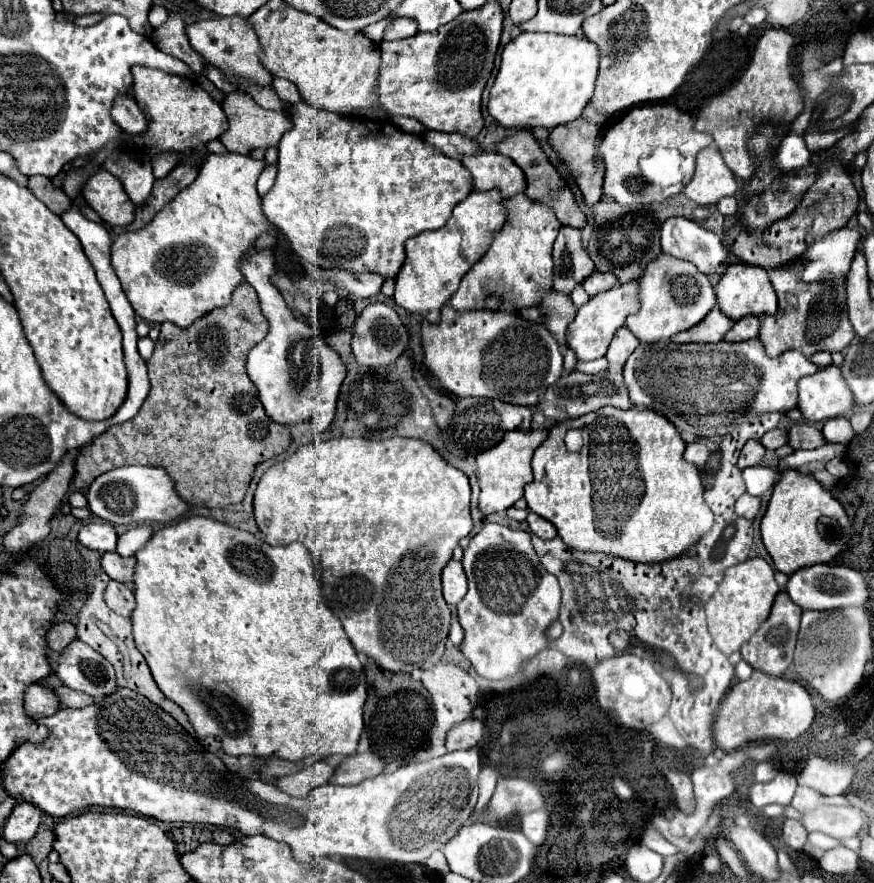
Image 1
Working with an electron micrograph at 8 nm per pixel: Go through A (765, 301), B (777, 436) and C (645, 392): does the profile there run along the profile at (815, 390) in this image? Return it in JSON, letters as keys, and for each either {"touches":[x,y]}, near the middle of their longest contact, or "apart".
{"A":"apart","B":"apart","C":{"touches":[797,385]}}

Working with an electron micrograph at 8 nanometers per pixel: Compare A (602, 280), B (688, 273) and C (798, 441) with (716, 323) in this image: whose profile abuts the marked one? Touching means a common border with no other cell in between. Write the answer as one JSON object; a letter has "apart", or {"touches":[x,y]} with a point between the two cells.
{"A":"apart","B":{"touches":[696,324]},"C":"apart"}

